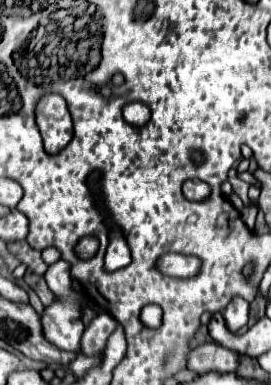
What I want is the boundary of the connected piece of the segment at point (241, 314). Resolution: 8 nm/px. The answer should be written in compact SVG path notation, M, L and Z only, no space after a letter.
M240 296L232 298L232 302L224 310L224 320L230 332L238 332L248 322L248 302Z

